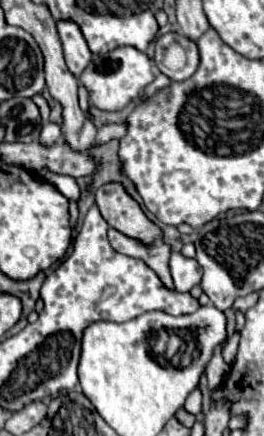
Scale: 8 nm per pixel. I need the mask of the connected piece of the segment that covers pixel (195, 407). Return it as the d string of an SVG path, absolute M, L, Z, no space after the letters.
M193 391L193 395L189 395L189 399L185 401L185 411L199 415L201 413L201 391Z

